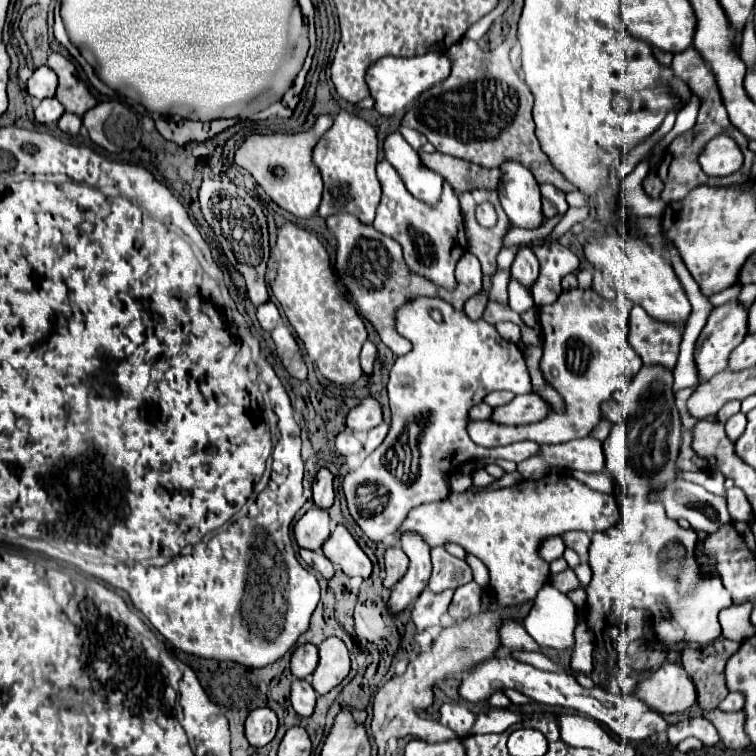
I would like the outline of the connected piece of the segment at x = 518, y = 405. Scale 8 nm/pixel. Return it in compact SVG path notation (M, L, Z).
M524 394L516 396L510 404L494 408L492 420L500 424L530 424L530 422L540 422L550 414L550 404L544 402L536 394Z

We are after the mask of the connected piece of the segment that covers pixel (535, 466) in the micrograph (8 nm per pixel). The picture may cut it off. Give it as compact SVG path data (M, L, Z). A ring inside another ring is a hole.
M586 436L556 446L542 444L540 454L518 464L518 472L522 474L522 478L538 478L540 474L546 474L548 468L554 466L580 470L586 474L598 474L604 470L602 442Z

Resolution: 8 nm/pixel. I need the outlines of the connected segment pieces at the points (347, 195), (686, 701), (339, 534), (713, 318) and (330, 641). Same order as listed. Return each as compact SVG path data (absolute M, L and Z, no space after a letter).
M342 110L332 128L320 138L314 148L314 162L324 178L324 196L318 214L332 216L340 212L356 214L364 224L372 224L376 208L380 204L380 180L376 178L378 164L378 138L372 124Z
M666 662L648 680L642 680L636 696L662 714L684 712L692 704L698 704L696 686L678 662Z
M338 524L332 536L322 546L328 560L338 566L346 576L362 576L368 578L372 574L372 562L350 536L346 526Z
M728 302L722 306L716 306L710 316L706 326L700 332L700 338L696 342L696 364L702 382L710 380L714 374L722 372L728 368L728 356L730 352L748 336L748 308L742 306L740 302Z
M330 636L318 646L318 656L320 662L312 674L312 686L318 694L328 694L348 676L350 654L340 638Z

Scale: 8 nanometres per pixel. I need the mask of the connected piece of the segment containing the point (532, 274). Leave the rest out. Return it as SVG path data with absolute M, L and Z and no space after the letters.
M522 248L512 264L512 276L528 290L532 290L536 278L540 274L540 264L536 254L530 248Z

